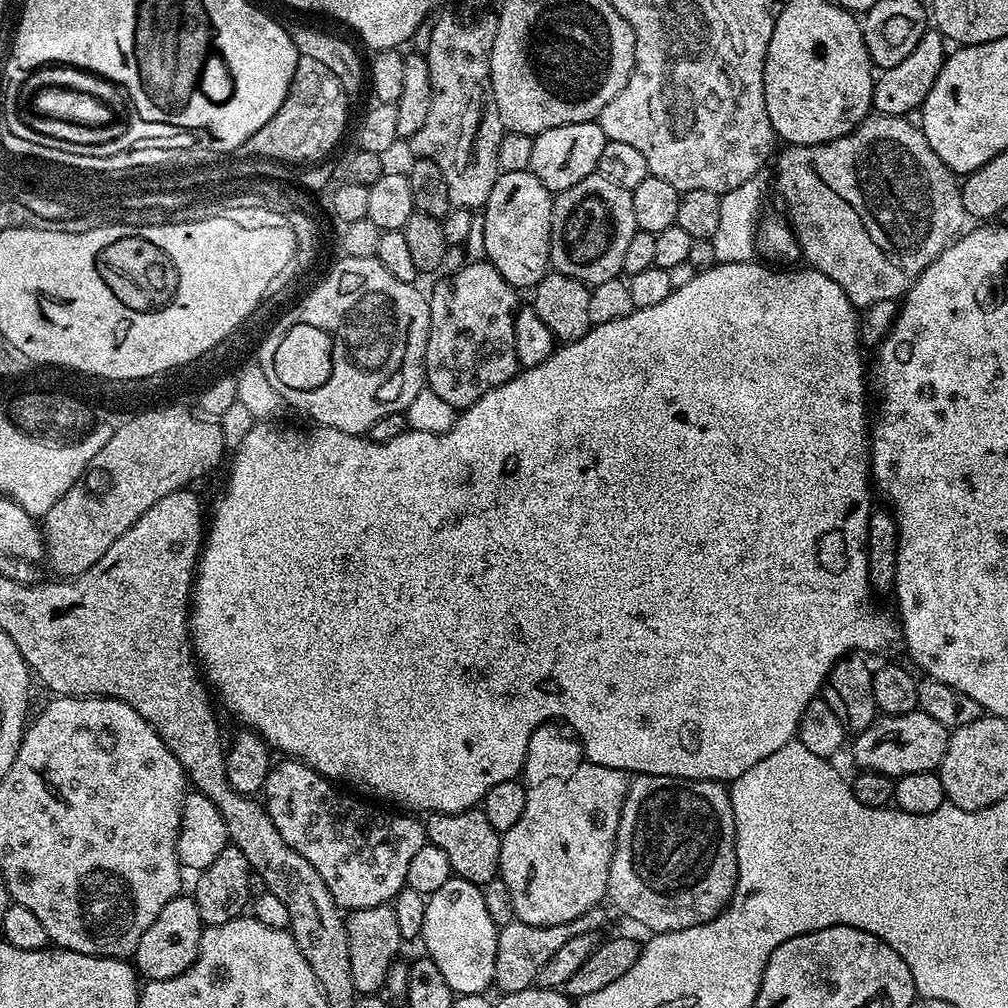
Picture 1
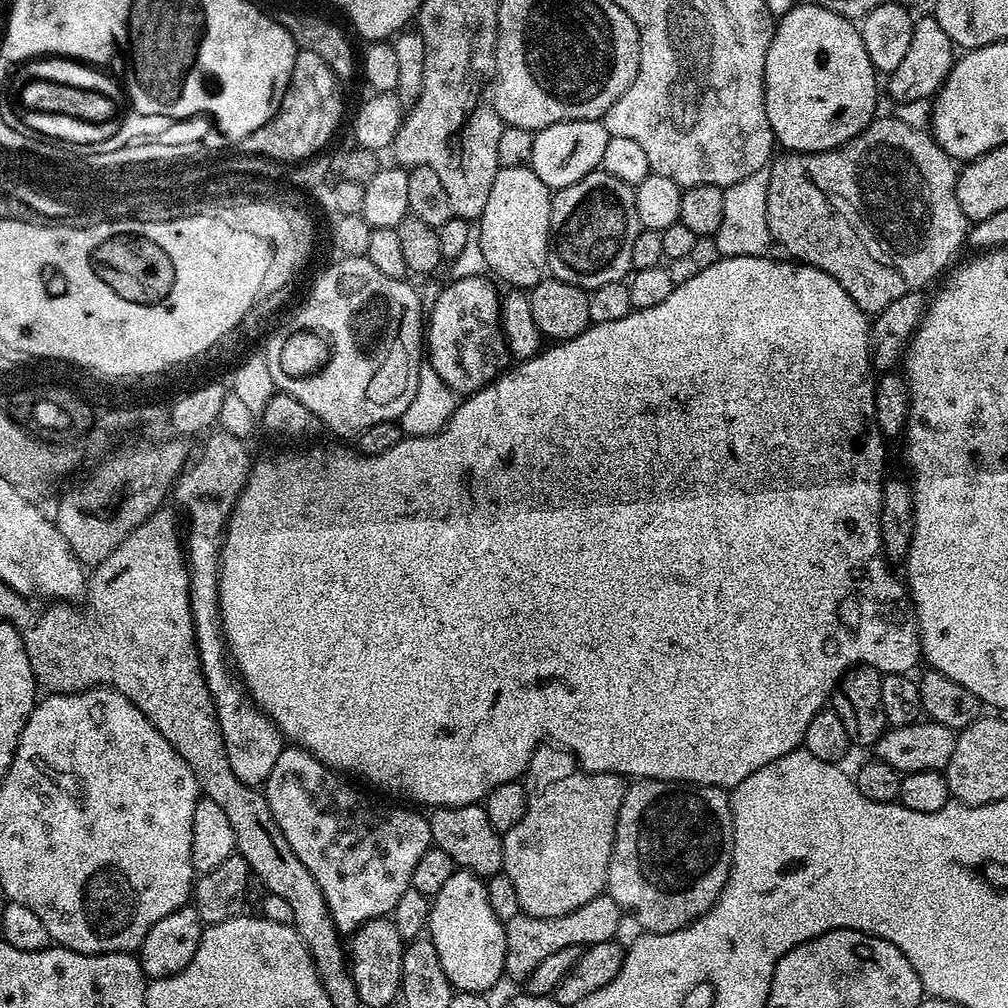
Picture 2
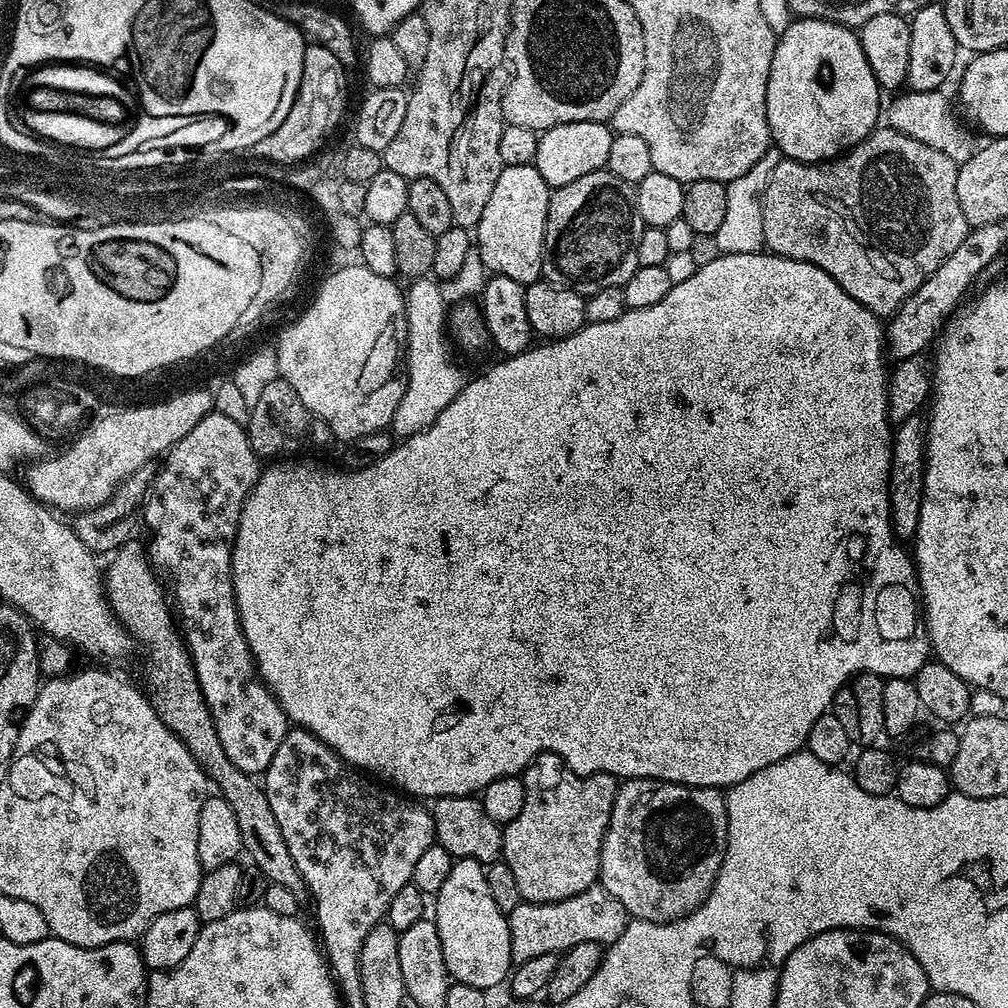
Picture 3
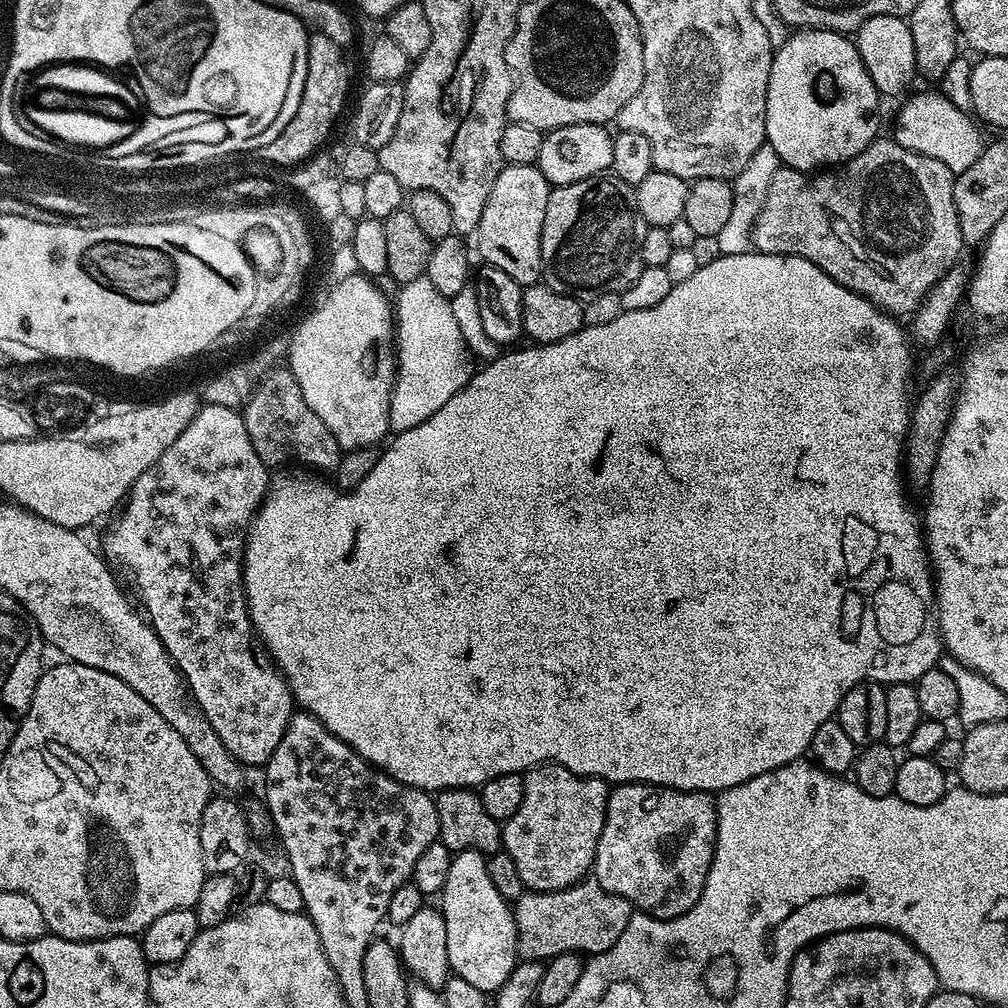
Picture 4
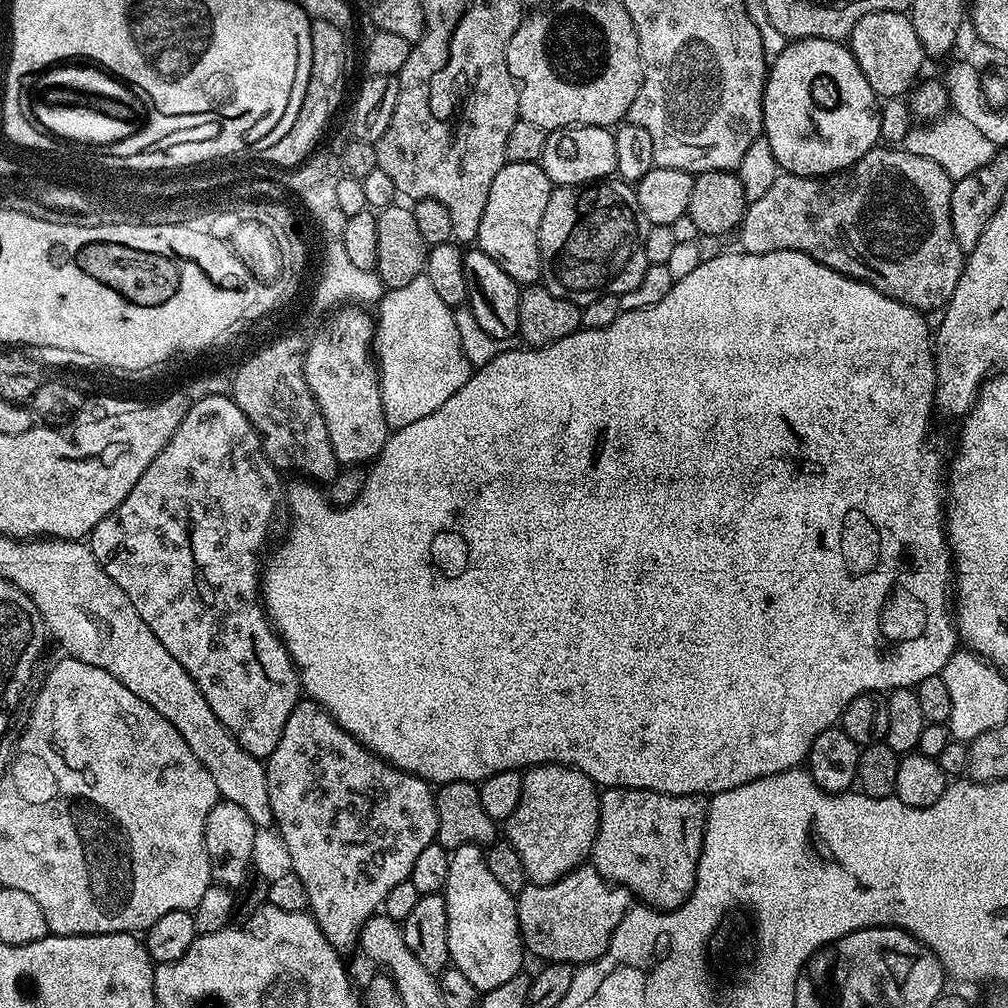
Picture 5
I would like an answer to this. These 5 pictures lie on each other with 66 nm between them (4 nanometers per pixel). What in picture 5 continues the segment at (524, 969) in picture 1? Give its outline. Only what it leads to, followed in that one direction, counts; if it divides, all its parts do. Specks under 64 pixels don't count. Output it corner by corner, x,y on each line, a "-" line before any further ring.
581,866
548,884
529,882
515,897
520,938
540,962
579,966
597,960
608,948
618,922
633,907
634,897
621,884
604,879
595,867

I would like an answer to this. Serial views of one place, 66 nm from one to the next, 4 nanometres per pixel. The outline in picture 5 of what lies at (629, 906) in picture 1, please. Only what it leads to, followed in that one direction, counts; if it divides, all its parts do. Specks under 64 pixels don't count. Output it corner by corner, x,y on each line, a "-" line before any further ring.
604,788
600,792
600,821
596,837
592,843
591,863
597,872
605,880
613,884
621,884
623,888
628,889
637,901
643,902
647,907
657,910
667,910
669,908
679,908
681,904
688,901
696,889
696,871
700,865
700,855
704,845
704,830
706,827
706,804
703,799
696,796
671,796
665,792
645,792
643,788

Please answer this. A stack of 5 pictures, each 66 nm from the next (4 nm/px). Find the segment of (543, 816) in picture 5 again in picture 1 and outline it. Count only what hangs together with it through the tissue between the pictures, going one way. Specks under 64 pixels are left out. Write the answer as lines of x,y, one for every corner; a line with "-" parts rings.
602,766
602,772
594,774
598,776
598,810
594,806
594,810
574,810
574,812
566,812
570,816
536,816
536,812
527,812
522,810
522,818
518,818
518,822
514,822
514,826
510,826
508,832
503,833
500,838
500,871
499,879
506,882
506,887
510,890
510,899
514,902
514,914
516,919
526,922
530,926
558,926
559,924
569,924
578,919
582,914
589,912
591,908
597,907
608,895
608,875
610,874
610,862
612,855
616,849
616,835
618,834
618,822
622,818
622,806
625,798
628,797
628,786
630,783
629,773
611,768
610,766

